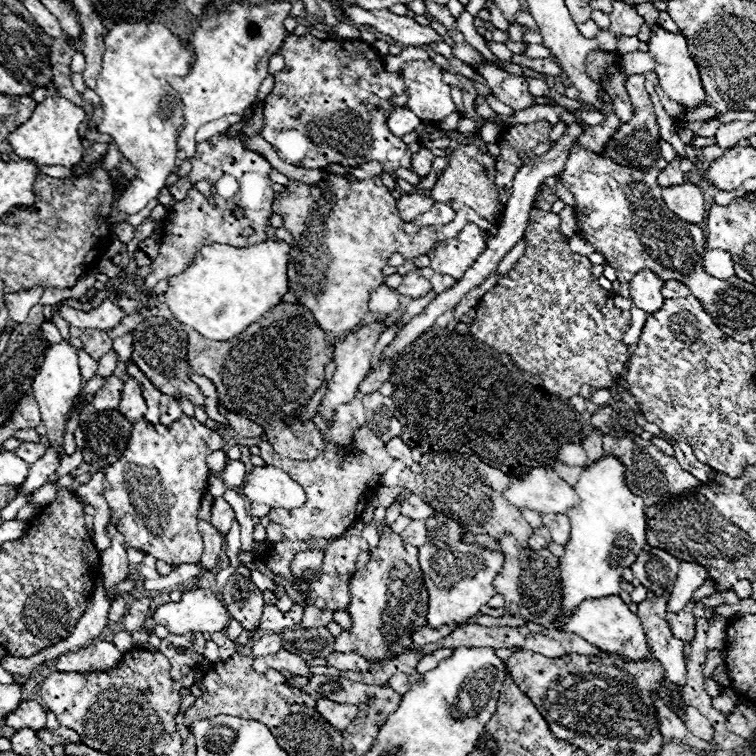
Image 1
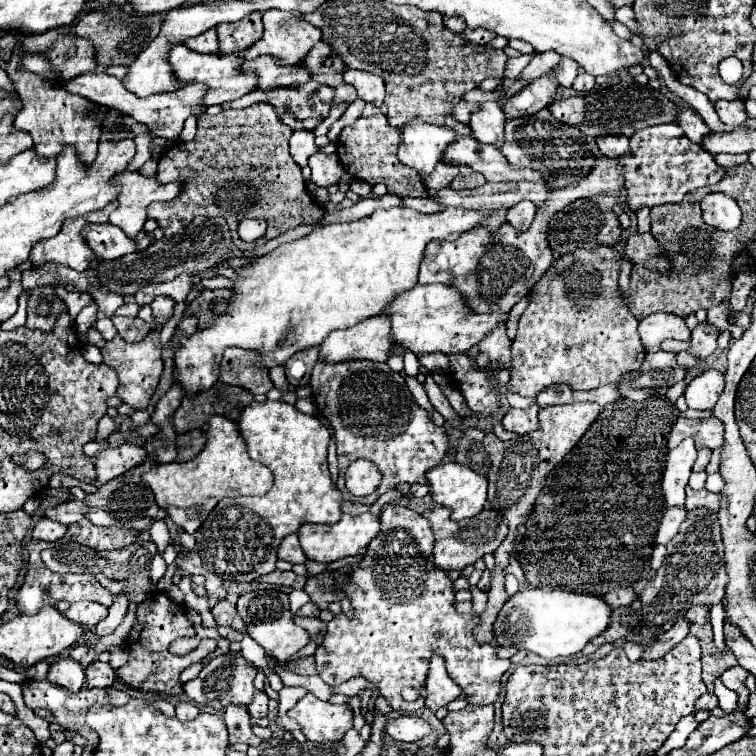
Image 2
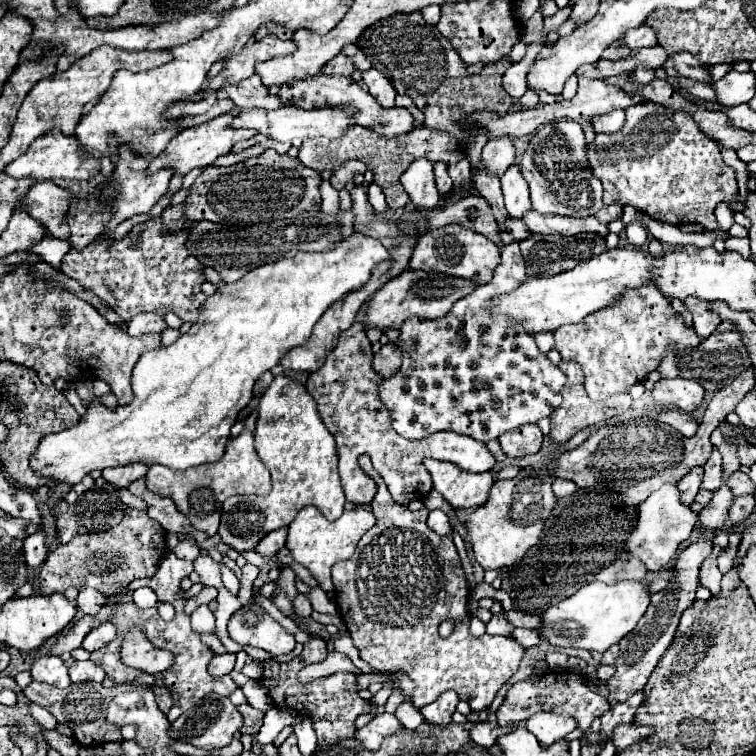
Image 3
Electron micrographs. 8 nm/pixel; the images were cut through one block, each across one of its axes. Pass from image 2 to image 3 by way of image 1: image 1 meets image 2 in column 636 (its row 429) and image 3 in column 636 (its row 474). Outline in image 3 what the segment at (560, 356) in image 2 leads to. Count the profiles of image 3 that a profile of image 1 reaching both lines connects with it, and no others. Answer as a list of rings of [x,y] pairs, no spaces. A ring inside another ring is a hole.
[[[654,286],[626,292],[618,306],[594,312],[578,324],[562,326],[554,332],[554,338],[562,360],[574,360],[582,366],[586,392],[592,400],[606,400],[642,382],[652,370],[658,370],[670,344],[676,346],[676,352],[682,352],[702,342],[694,328],[684,324],[684,318],[670,306],[670,300]]]

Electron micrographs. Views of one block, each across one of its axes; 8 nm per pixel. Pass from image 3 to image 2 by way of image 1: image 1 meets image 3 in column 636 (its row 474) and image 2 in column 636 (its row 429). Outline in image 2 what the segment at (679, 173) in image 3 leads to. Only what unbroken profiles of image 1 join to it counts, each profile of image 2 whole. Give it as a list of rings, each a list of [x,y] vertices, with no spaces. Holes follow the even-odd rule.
[[[658,124],[644,128],[642,132],[634,132],[630,138],[632,152],[620,156],[622,164],[626,164],[626,190],[628,190],[628,208],[636,210],[640,206],[660,206],[674,204],[682,200],[682,196],[690,190],[716,184],[724,176],[724,168],[720,168],[712,154],[698,148],[698,144],[690,142],[678,124]]]

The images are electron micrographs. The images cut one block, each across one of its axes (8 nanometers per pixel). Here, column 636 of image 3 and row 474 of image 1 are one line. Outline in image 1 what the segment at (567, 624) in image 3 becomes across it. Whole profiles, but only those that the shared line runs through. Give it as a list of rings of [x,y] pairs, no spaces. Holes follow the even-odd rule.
[[[602,456],[586,468],[576,482],[580,504],[568,510],[570,538],[560,562],[562,608],[560,614],[576,610],[588,598],[620,594],[622,570],[632,566],[646,546],[646,514],[640,496],[634,496],[624,482],[624,466],[614,456]]]

